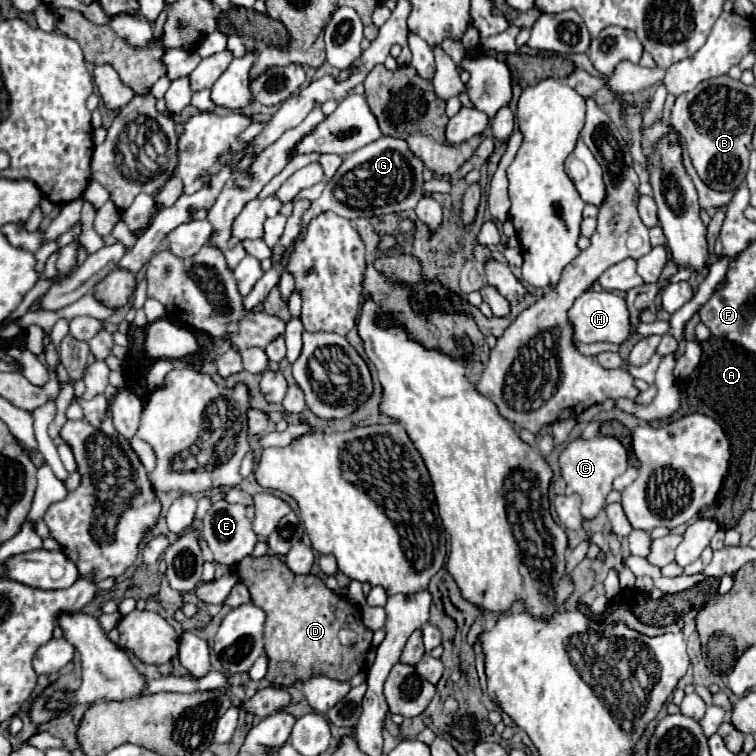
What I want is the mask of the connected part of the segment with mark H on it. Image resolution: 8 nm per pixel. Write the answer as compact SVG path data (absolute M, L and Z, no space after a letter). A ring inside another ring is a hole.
M585 291L573 307L569 309L569 321L575 329L575 339L579 343L595 343L595 341L611 341L611 343L625 343L631 335L631 319L627 311L625 297L611 293L611 291Z

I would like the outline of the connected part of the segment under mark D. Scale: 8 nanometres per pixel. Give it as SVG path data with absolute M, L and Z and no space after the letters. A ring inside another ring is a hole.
M247 555L237 567L235 573L239 575L239 581L249 589L251 593L251 601L261 607L267 613L265 619L265 653L269 657L269 671L265 675L265 679L273 685L283 685L289 687L293 683L303 683L311 677L329 677L329 679L337 679L337 681L349 681L347 677L351 677L353 673L359 673L365 665L365 653L371 645L371 631L367 631L361 623L361 611L357 607L353 607L345 597L335 595L333 591L329 591L325 587L325 583L315 577L315 575L295 575L283 561L279 561L273 555L263 555L263 557L251 557ZM341 627L349 627L353 631L359 633L359 643L355 643L353 647L341 647L339 643L339 631ZM285 663L293 665L293 671L287 673L283 667Z

